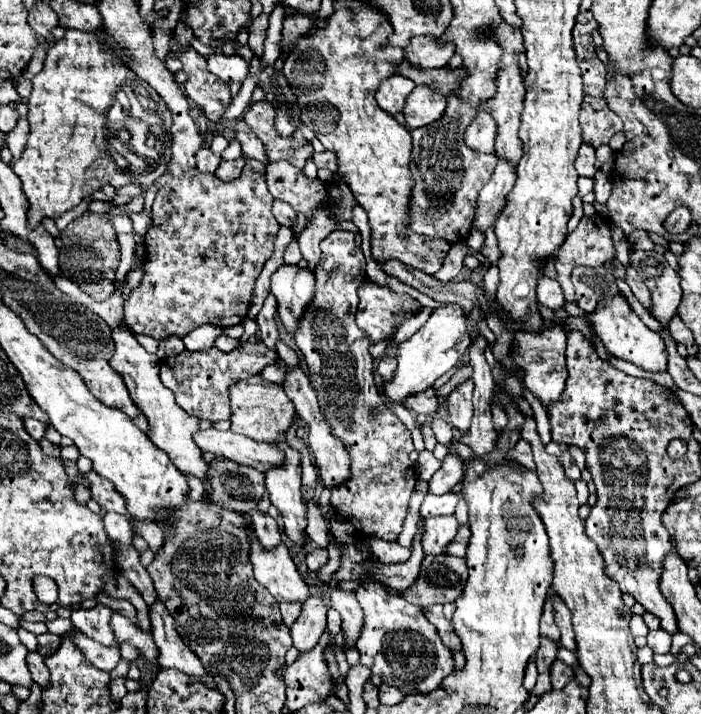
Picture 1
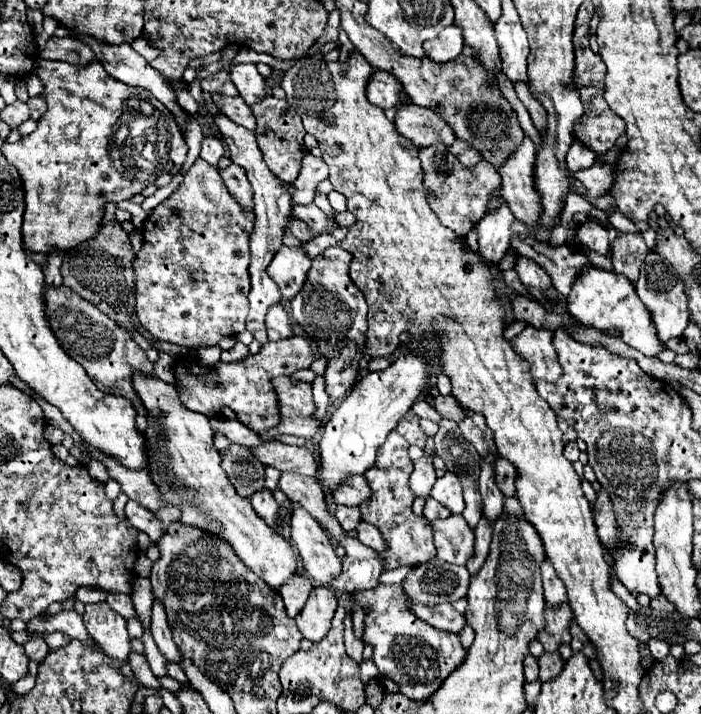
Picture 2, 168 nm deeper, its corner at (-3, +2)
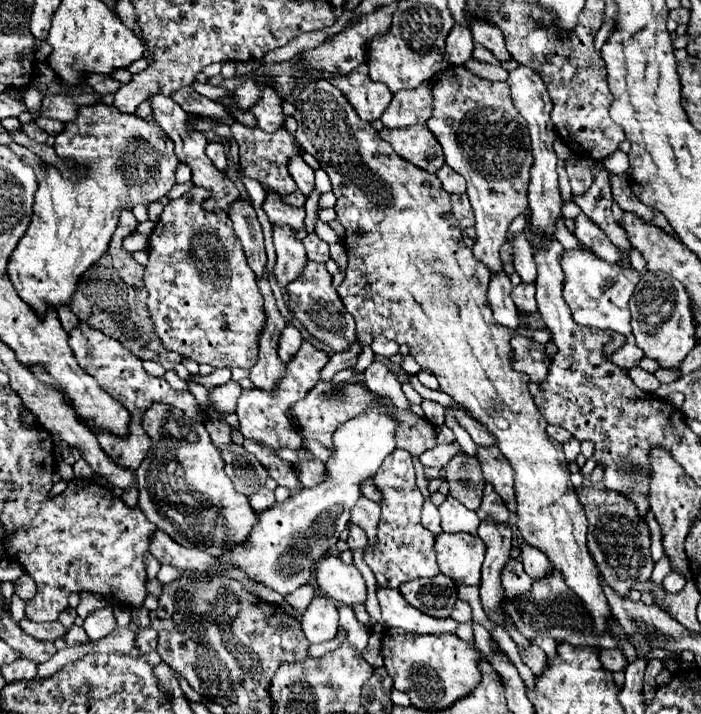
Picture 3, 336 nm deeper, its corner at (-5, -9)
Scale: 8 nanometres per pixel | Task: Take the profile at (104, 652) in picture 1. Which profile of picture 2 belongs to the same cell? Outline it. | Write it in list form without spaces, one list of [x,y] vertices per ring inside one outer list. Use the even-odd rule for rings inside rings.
[[[63,609],[55,615],[47,615],[47,617],[33,617],[27,623],[27,631],[35,631],[35,633],[53,633],[53,631],[63,631],[67,633],[71,639],[79,639],[85,645],[95,645],[93,639],[89,637],[89,633],[85,633],[85,623],[81,621],[81,615],[71,609]]]

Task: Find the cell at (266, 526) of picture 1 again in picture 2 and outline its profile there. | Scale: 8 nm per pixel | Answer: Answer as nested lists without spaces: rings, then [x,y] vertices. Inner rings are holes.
[[[263,487],[261,491],[257,491],[257,493],[253,493],[251,495],[251,505],[253,505],[253,509],[257,511],[257,515],[261,517],[261,519],[265,519],[265,523],[269,525],[269,527],[273,527],[273,529],[277,529],[277,511],[279,511],[279,505],[277,505],[277,501],[275,501],[275,497],[273,497],[273,491],[269,491],[267,487]]]

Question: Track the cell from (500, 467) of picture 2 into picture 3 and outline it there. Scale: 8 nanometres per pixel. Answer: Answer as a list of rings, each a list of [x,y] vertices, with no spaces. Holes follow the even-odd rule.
[[[491,484],[485,486],[483,502],[481,502],[481,508],[477,510],[477,514],[479,514],[481,520],[485,520],[487,516],[491,516],[497,522],[507,522],[509,516],[511,516],[507,504],[503,504],[503,500],[499,500],[499,494],[495,492],[495,488],[491,488]]]

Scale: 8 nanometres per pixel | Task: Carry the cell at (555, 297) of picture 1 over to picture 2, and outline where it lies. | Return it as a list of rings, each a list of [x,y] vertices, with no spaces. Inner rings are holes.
[[[519,257],[515,271],[519,273],[519,279],[525,287],[537,287],[537,289],[549,289],[551,287],[551,277],[545,273],[545,269],[541,265],[537,265],[531,259]]]

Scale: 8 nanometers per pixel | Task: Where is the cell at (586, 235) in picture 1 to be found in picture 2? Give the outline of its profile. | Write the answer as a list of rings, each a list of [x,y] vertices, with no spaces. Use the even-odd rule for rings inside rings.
[[[581,223],[577,227],[577,235],[579,239],[593,251],[597,253],[609,253],[609,237],[607,237],[607,229],[603,225],[597,225],[597,223]]]

